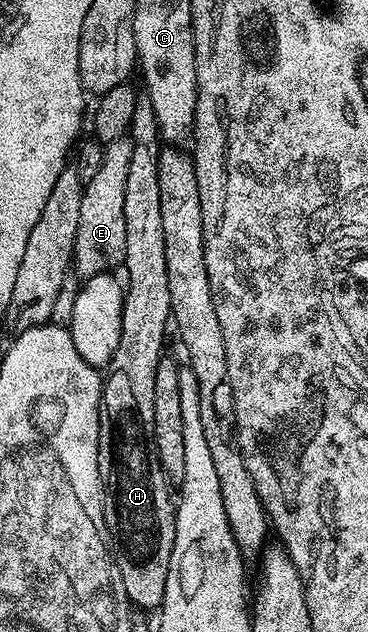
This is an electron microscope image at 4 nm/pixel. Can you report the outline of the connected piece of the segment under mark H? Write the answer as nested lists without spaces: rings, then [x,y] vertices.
[[[146,94],[136,99],[128,137],[132,148],[123,203],[126,254],[122,265],[128,282],[122,306],[121,338],[102,380],[98,470],[104,487],[104,526],[122,574],[122,586],[126,586],[129,601],[137,609],[156,610],[164,603],[166,594],[170,550],[174,550],[176,537],[176,505],[154,446],[154,374],[162,359],[164,327],[169,327],[172,307],[170,282],[166,282],[158,183],[162,137],[153,104]]]

